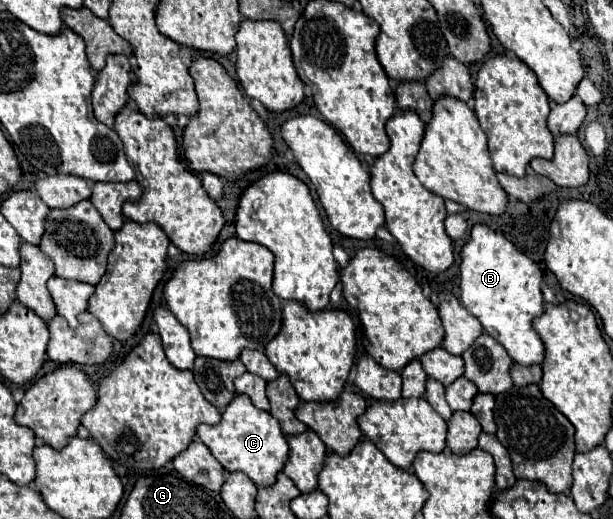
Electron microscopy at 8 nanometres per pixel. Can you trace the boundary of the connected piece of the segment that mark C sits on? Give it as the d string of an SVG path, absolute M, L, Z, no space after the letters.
M235 395L233 401L223 409L217 425L199 425L197 437L209 447L209 451L227 471L243 471L257 487L267 487L271 481L275 481L275 473L283 469L289 453L279 421L271 417L271 413L257 409L247 395Z

